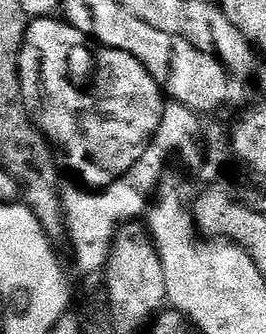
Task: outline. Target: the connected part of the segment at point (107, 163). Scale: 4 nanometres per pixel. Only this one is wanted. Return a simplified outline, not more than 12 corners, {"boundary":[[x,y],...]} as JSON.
{"boundary":[[57,16],[19,52],[34,124],[104,191],[160,127],[132,55]]}

